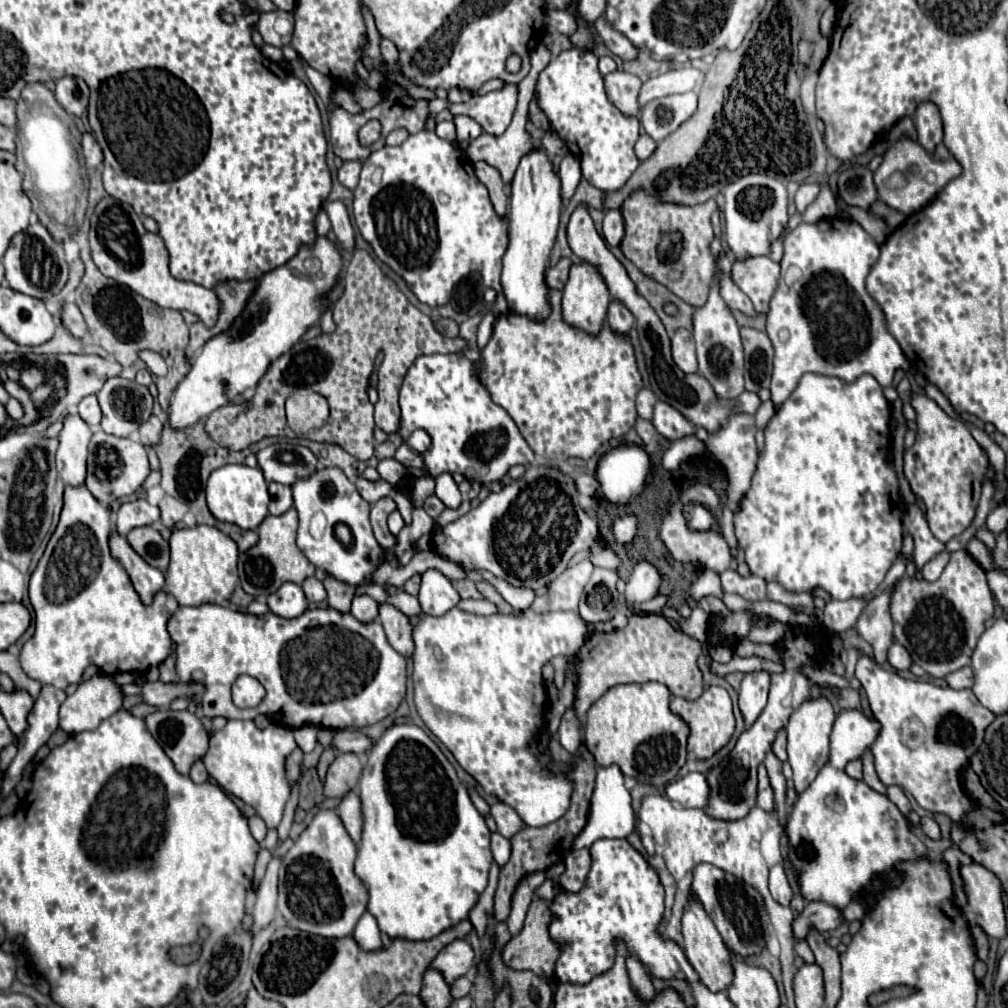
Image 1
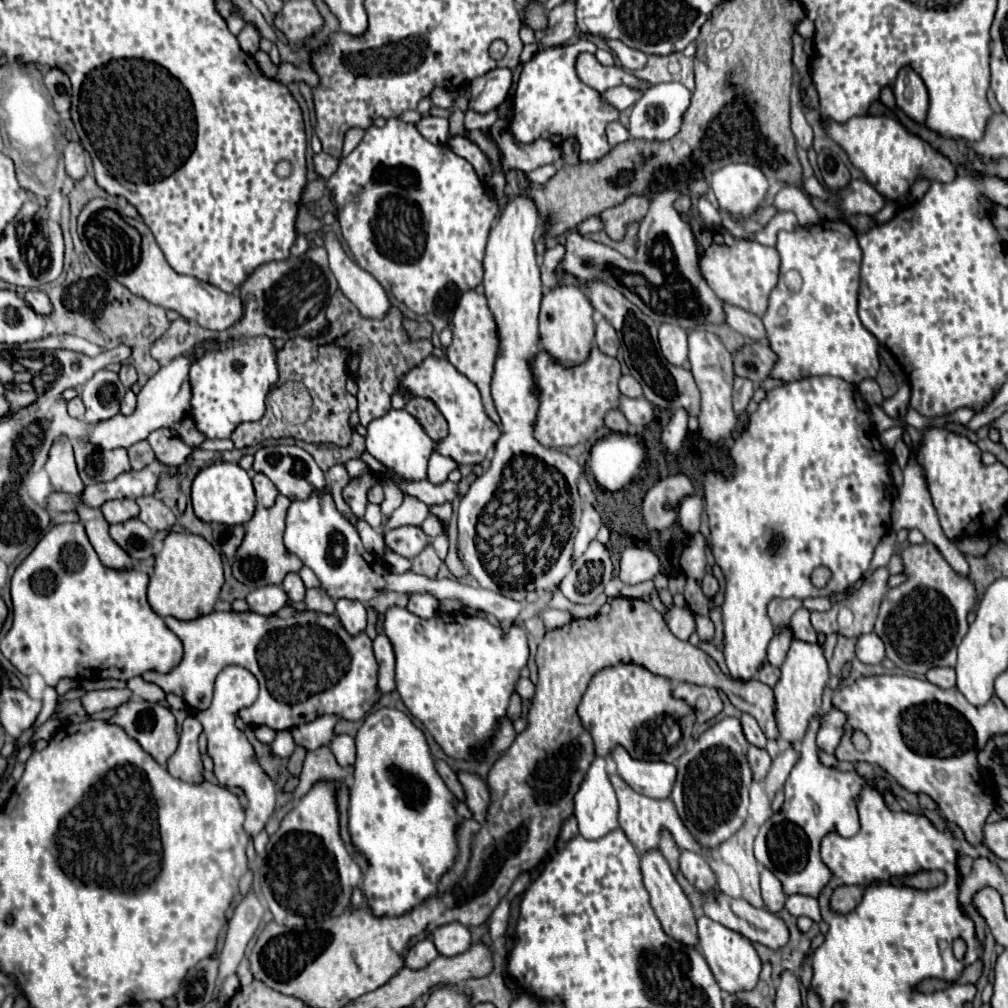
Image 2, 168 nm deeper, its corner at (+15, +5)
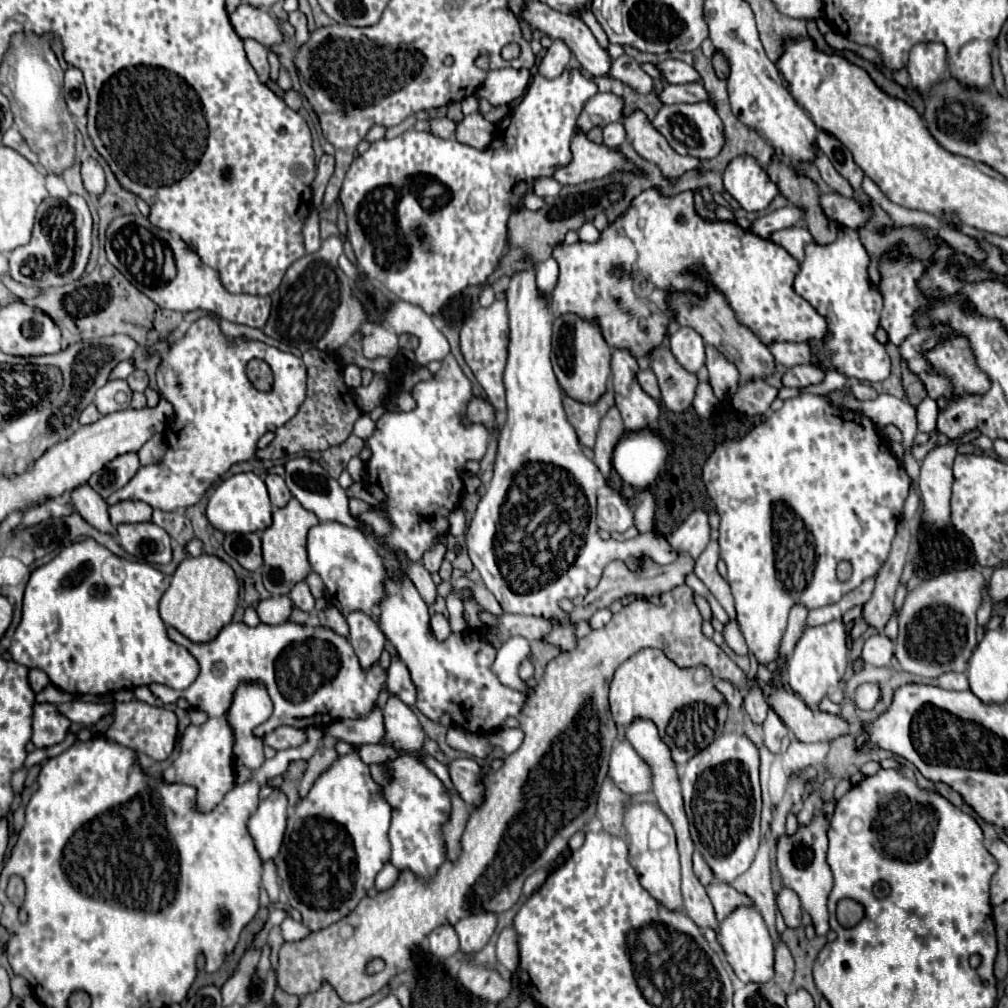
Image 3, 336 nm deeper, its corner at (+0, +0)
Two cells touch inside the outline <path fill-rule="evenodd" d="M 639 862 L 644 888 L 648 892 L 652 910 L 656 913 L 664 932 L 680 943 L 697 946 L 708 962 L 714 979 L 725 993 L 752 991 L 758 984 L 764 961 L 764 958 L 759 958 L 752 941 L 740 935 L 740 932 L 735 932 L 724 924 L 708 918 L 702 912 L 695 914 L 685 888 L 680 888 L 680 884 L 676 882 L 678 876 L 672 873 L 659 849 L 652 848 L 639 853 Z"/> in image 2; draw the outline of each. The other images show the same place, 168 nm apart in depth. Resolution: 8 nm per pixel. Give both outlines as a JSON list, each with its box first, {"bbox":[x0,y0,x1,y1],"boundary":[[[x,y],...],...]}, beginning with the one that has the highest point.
[{"bbox":[639,848,698,946],"boundary":[[[657,848],[647,850],[647,852],[639,853],[640,873],[644,888],[649,895],[649,902],[652,905],[652,910],[656,913],[656,917],[662,925],[662,929],[668,936],[683,944],[697,946],[698,929],[697,917],[693,907],[686,896],[685,888],[680,888],[680,884],[676,882],[678,876],[672,873],[672,870],[665,860],[664,855]]]},{"bbox":[697,912,764,994],"boundary":[[[702,912],[697,917],[697,929],[697,948],[708,962],[720,989],[729,994],[752,991],[758,984],[764,961],[764,958],[759,958],[752,941],[740,935],[740,932],[735,932],[724,924],[708,918]]]}]

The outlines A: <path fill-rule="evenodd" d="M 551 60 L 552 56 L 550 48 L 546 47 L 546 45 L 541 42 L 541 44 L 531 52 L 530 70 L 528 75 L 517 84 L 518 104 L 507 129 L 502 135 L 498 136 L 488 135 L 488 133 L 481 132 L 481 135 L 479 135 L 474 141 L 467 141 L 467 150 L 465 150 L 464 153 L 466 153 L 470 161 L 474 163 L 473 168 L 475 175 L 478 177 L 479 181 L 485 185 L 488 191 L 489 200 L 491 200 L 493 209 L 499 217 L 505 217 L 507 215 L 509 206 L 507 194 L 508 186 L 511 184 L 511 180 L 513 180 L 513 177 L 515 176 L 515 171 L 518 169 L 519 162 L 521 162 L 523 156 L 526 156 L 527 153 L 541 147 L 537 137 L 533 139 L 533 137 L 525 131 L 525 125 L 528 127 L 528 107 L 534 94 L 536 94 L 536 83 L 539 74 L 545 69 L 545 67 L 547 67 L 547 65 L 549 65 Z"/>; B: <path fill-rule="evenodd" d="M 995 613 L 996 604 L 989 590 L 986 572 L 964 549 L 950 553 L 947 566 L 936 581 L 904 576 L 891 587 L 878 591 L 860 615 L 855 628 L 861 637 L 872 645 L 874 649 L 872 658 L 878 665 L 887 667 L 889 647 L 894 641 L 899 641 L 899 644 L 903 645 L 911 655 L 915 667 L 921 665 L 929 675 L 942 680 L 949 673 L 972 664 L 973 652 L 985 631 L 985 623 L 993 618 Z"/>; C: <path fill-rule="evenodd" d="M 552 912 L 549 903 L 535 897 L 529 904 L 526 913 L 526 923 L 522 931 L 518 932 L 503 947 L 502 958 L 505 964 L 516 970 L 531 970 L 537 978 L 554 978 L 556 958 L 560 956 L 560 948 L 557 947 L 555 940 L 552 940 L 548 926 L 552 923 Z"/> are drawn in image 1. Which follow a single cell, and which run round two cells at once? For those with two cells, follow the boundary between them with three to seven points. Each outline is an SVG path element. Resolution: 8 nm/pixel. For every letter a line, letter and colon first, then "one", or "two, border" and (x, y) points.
A: two, border (474, 164), (477, 161), (490, 164), (507, 186)
B: two, border (891, 587), (889, 611), (893, 623), (892, 634), (894, 640)
C: one

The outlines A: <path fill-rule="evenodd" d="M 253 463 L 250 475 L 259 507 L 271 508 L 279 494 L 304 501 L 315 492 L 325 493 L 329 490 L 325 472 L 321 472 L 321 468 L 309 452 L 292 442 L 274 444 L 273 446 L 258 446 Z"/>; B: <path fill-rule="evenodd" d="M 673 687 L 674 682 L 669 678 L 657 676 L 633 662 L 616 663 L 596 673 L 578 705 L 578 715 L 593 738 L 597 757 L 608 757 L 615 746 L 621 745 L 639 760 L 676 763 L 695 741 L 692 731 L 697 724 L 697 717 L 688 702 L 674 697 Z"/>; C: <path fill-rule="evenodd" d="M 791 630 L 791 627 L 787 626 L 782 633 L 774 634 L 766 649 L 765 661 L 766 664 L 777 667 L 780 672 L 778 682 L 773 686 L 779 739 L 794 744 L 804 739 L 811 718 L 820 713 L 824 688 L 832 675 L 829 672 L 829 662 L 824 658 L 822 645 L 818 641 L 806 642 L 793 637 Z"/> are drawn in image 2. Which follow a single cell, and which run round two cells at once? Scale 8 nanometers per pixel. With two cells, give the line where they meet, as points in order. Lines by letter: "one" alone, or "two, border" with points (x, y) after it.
A: two, border (252, 472), (263, 473), (279, 493)
B: one
C: two, border (792, 636), (786, 652), (779, 668)

